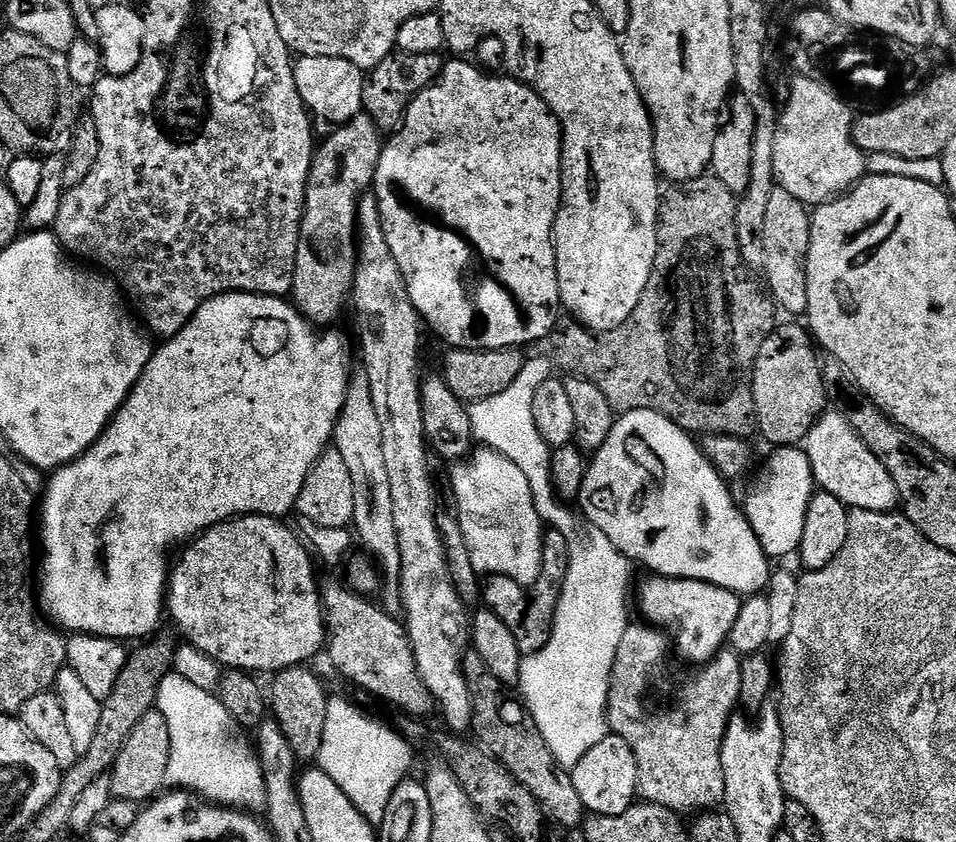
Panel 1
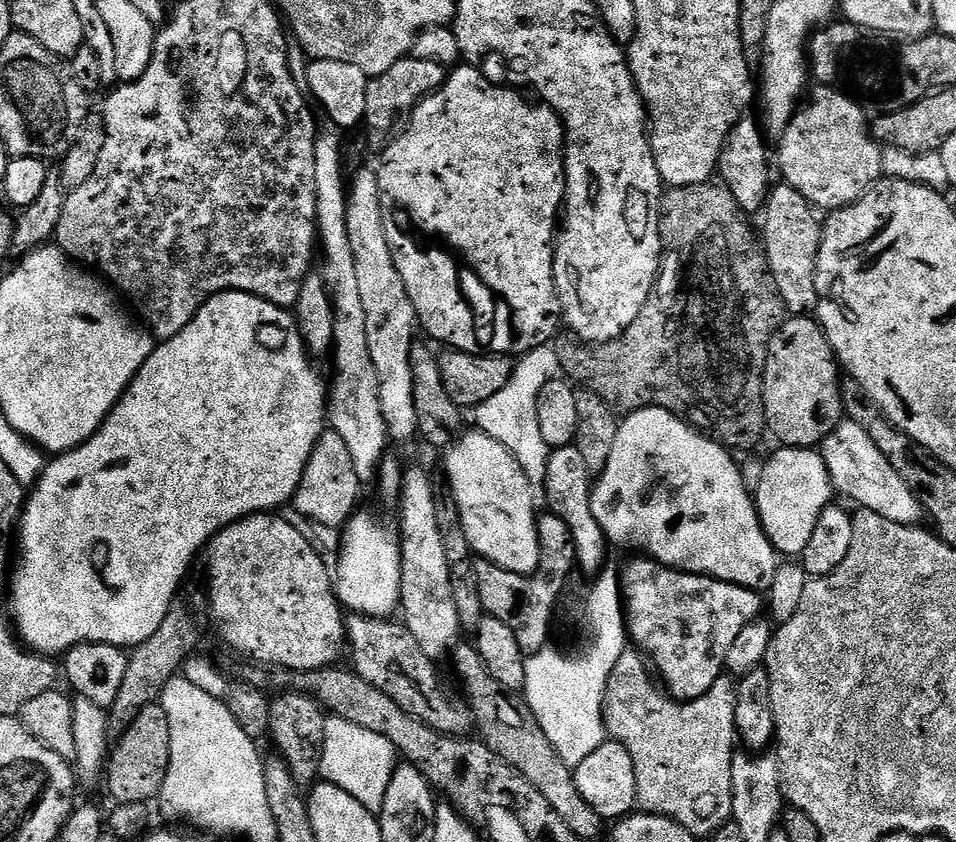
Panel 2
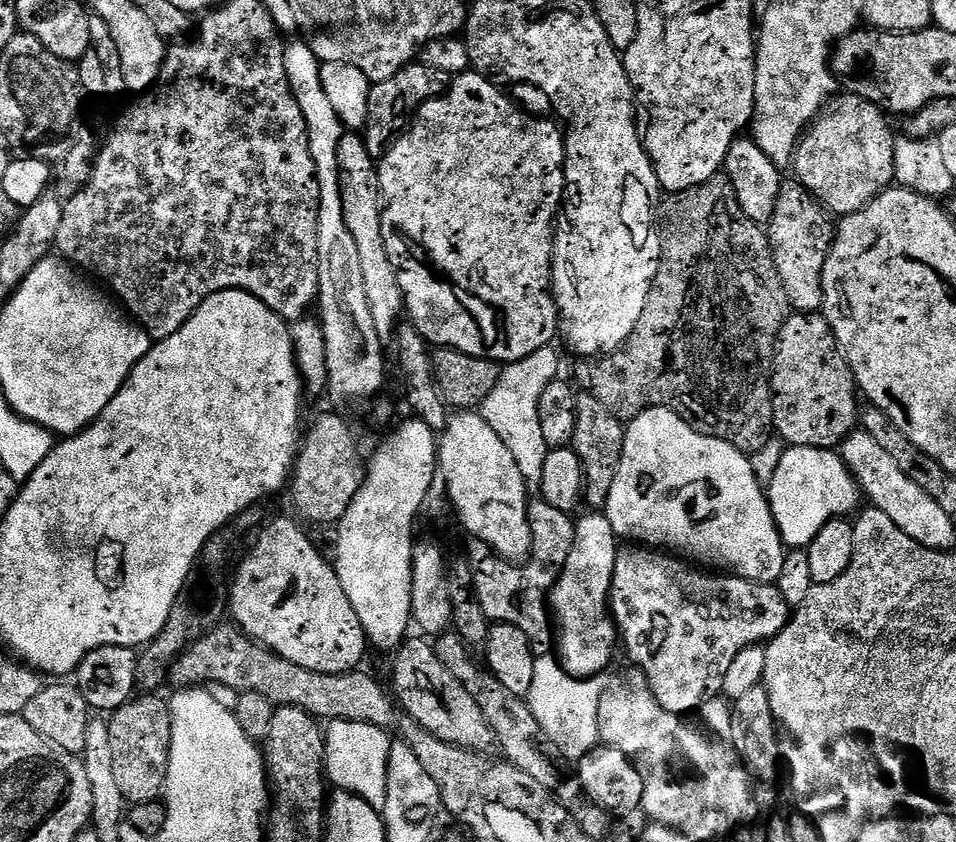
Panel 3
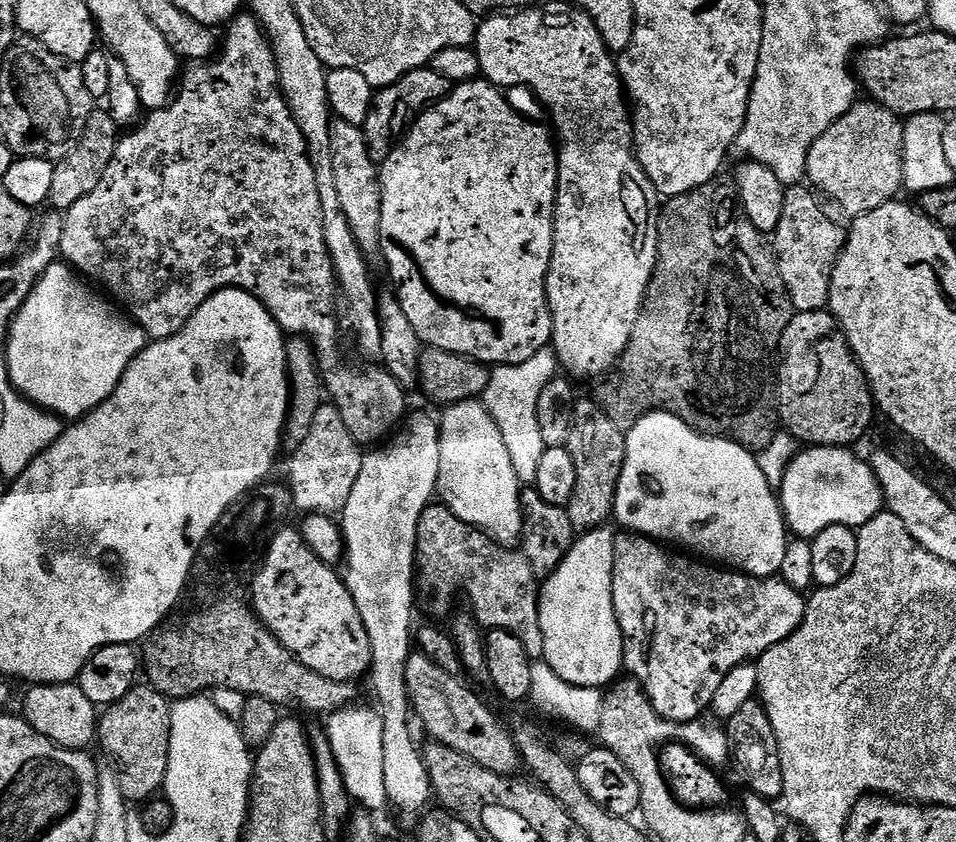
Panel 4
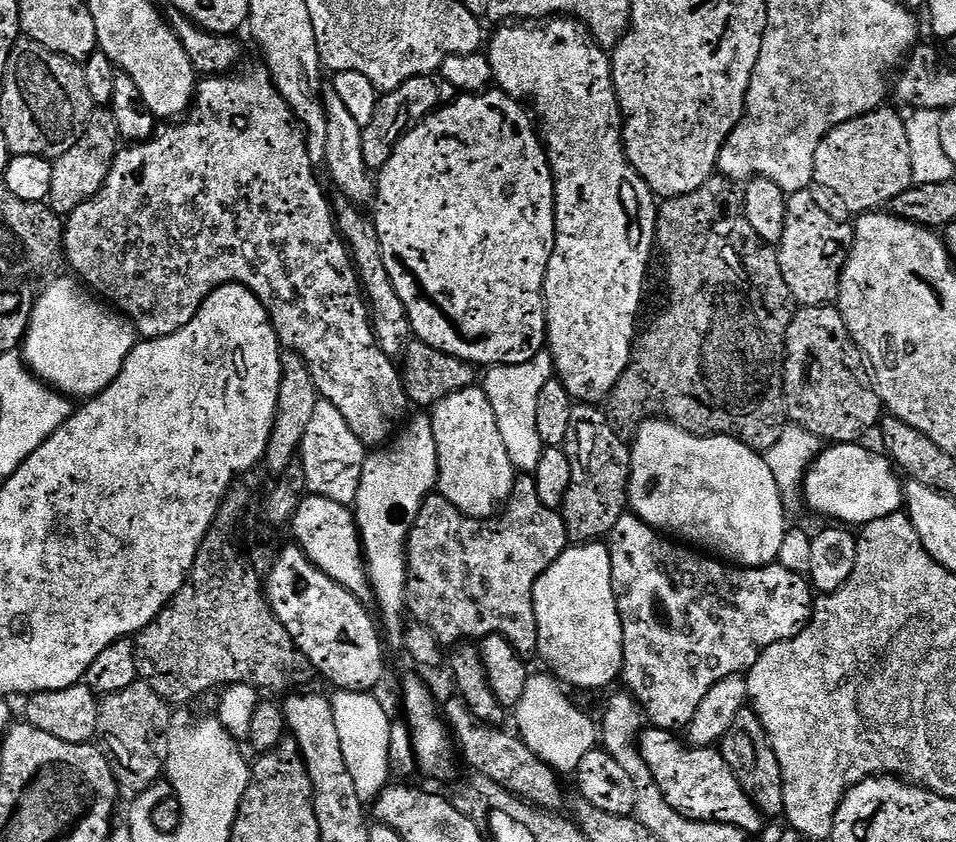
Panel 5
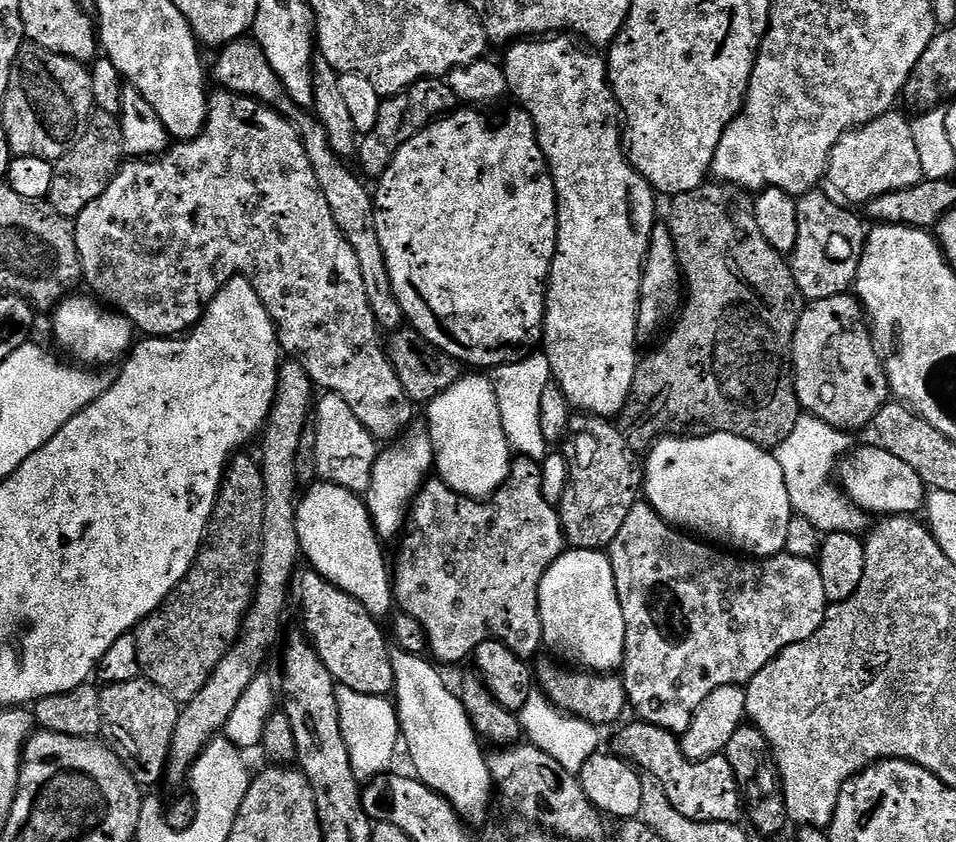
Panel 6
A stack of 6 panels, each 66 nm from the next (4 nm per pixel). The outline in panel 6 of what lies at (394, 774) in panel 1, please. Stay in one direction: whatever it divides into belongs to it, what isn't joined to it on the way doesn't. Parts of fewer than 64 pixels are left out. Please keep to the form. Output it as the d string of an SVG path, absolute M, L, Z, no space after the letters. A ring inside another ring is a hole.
M337 687L338 714L342 726L342 738L346 738L346 750L350 750L350 766L354 766L356 779L361 782L382 776L393 767L396 747L402 744L400 720L391 699L370 694L358 694L349 688Z

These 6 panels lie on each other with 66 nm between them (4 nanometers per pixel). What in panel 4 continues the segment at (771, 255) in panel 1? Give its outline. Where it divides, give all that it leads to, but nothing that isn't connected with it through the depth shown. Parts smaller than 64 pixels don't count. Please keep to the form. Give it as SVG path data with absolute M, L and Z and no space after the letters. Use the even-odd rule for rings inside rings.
M789 187L784 193L782 222L778 222L778 230L774 233L778 270L796 312L822 312L828 308L830 282L846 239L845 229L840 229L824 213L823 206L816 199L817 193L811 187Z

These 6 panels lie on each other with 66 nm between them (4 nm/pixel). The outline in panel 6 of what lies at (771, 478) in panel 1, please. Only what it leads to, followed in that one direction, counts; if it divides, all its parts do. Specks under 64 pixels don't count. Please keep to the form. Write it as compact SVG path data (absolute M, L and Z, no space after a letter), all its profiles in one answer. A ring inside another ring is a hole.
M879 446L849 451L838 465L839 487L845 496L865 513L877 512L877 517L912 516L926 504L926 486L906 462L894 458L890 450Z

